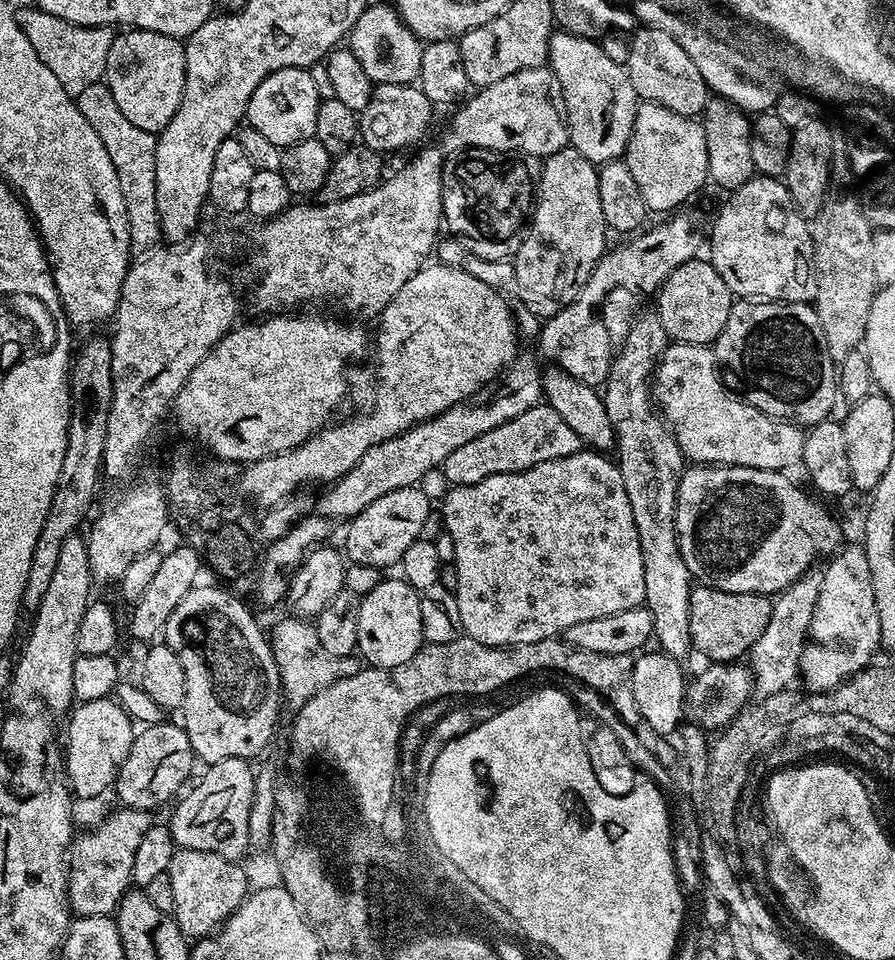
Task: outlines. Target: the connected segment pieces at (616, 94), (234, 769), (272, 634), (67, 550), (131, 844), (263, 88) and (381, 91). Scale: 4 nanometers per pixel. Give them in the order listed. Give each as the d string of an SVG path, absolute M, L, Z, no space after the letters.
M559 30L553 31L548 43L547 67L552 69L552 74L556 77L558 96L562 101L562 111L568 126L569 145L576 148L578 154L582 154L582 158L597 166L621 159L630 142L630 134L634 130L638 103L636 91L628 77L627 67L613 62L607 56L606 50L602 50L599 42Z
M226 758L207 771L196 785L193 783L187 789L188 797L175 805L176 813L170 819L172 837L177 848L202 850L227 860L243 861L250 848L248 831L256 782L253 765L248 760Z
M293 617L278 621L269 629L268 637L271 646L272 656L276 665L280 667L281 695L285 705L298 710L314 694L332 685L334 682L344 677L350 677L361 669L361 663L357 657L338 656L327 653L318 642L318 634L315 625L309 621Z
M74 534L62 542L62 550L58 553L58 566L54 566L54 575L50 578L50 587L42 594L42 602L34 610L36 616L32 620L32 629L28 632L28 641L16 660L16 669L12 672L12 696L16 700L41 700L47 711L67 713L73 707L74 697L74 662L76 661L76 639L78 625L82 623L82 614L86 614L90 597L94 589L88 561L88 546L85 537Z
M123 806L117 807L117 812L112 812L104 821L101 822L97 828L92 828L89 832L84 832L75 837L72 841L71 848L68 849L66 857L66 863L68 865L68 903L71 911L75 913L77 917L81 916L112 916L115 913L117 906L120 904L120 899L123 898L126 893L130 891L130 885L132 884L132 871L134 870L134 850L138 850L138 845L142 843L142 834L146 834L146 830L150 830L150 826L154 822L154 816L152 812L139 812L136 808L125 808Z
M283 68L267 76L258 90L254 90L248 103L246 124L283 150L315 137L314 125L320 101L318 90L314 87L314 78L310 78L307 68Z
M377 84L372 89L370 102L366 102L363 112L359 113L359 139L370 150L381 154L396 152L399 148L419 145L428 127L432 124L434 106L418 86L410 84Z

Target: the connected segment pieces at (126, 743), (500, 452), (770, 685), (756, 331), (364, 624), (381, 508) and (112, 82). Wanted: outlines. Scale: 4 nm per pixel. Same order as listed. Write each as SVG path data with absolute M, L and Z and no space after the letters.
M112 698L77 703L68 718L68 741L62 744L68 786L79 799L81 796L84 800L92 800L115 785L118 770L122 762L126 762L126 754L130 754L134 722L123 706Z
M541 402L526 410L526 414L518 414L518 418L510 418L510 422L502 422L502 426L494 426L494 430L489 430L487 434L458 446L458 450L454 450L450 458L444 460L442 471L449 485L470 486L494 474L530 470L530 466L538 466L538 462L566 458L581 450L582 441L578 434L574 434L574 430L562 422L558 410L551 408L547 402Z
M810 570L800 580L779 593L772 603L769 625L765 633L755 642L748 655L748 668L753 675L753 691L757 697L773 696L783 692L799 675L801 650L808 638L809 624L813 618L814 606L821 592L823 575Z
M737 299L730 310L730 318L726 318L726 326L722 326L722 334L718 334L714 342L714 351L723 375L731 381L742 399L775 420L811 426L833 415L832 407L838 401L838 368L828 352L826 334L822 334L822 322L818 322L818 314L812 304Z
M402 578L396 580L381 579L370 594L360 597L358 610L359 655L374 668L393 668L402 666L418 654L425 643L422 634L422 614L418 611L420 593L411 588Z
M419 486L390 490L390 494L382 494L366 506L358 515L347 521L348 533L344 536L344 548L347 559L353 564L374 566L381 570L399 565L402 554L416 540L422 537L422 526L426 526L426 518L433 511L434 504L422 494Z
M141 28L124 30L115 37L110 46L110 54L106 54L106 70L103 83L107 84L110 94L114 94L114 102L118 102L118 110L129 122L142 130L159 134L174 118L178 106L182 102L184 83L186 82L186 58L184 57L184 45L175 36L147 32Z

